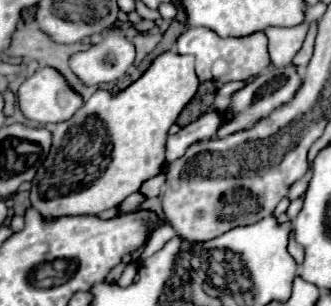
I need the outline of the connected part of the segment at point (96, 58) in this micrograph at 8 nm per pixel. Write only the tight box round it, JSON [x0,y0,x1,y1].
[69,28,135,86]

